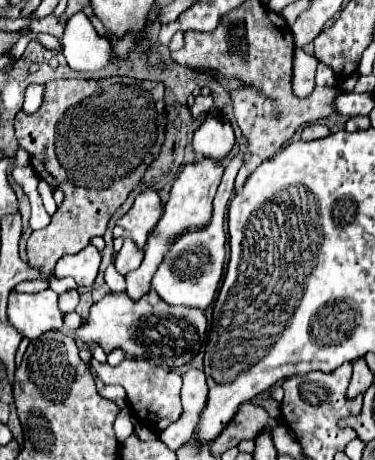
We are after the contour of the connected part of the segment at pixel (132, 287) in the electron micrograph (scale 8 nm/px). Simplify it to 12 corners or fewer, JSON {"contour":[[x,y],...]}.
{"contour":[[223,164],[183,166],[145,258],[125,276],[131,300],[185,230],[209,224]]}

